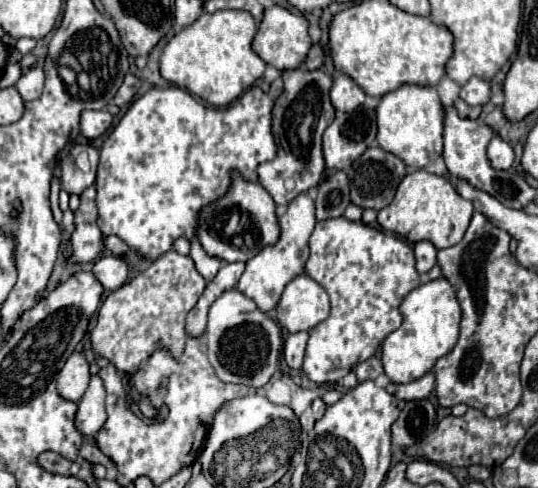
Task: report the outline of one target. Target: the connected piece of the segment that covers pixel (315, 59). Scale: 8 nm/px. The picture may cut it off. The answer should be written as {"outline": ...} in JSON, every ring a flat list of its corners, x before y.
{"outline":[[316,43,316,45,312,45,312,49,310,49,310,53,308,53,306,67,308,67,310,71,314,71,314,69,320,69,322,63,324,63,324,49]]}

